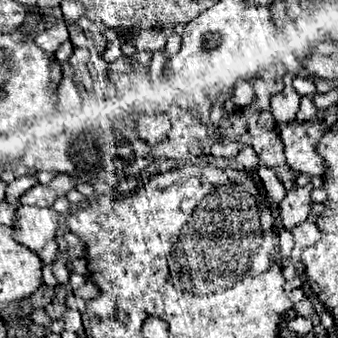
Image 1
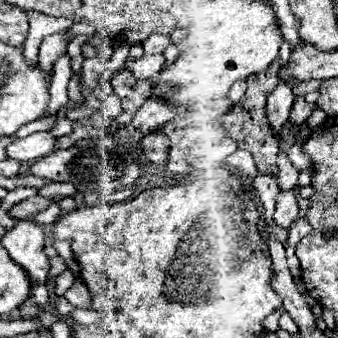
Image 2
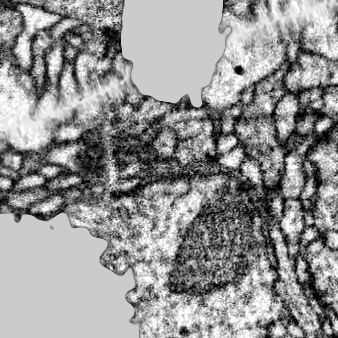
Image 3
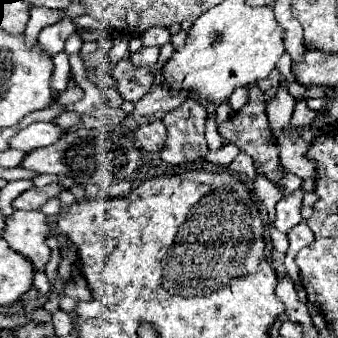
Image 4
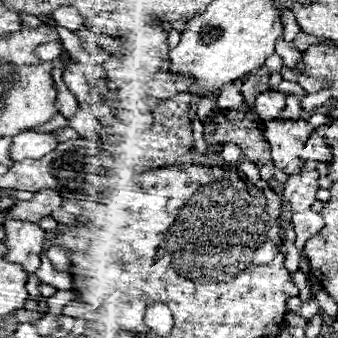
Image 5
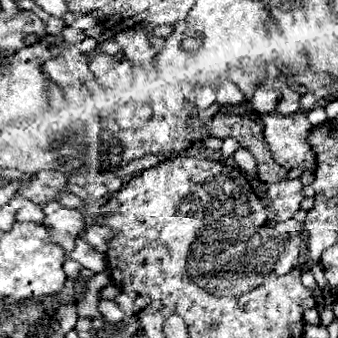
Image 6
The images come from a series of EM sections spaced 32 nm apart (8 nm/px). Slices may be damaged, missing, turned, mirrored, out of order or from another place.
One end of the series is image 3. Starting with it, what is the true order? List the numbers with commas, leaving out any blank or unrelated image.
3, 2, 4, 1, 5, 6

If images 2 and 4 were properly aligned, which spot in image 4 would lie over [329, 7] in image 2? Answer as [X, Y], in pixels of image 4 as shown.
[330, 15]

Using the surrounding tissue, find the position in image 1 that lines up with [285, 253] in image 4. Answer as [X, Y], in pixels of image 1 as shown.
[291, 250]

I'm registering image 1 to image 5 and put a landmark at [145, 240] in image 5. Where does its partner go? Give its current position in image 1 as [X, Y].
[159, 239]

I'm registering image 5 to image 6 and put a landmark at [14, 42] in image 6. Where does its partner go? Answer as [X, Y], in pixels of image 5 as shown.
[30, 54]

